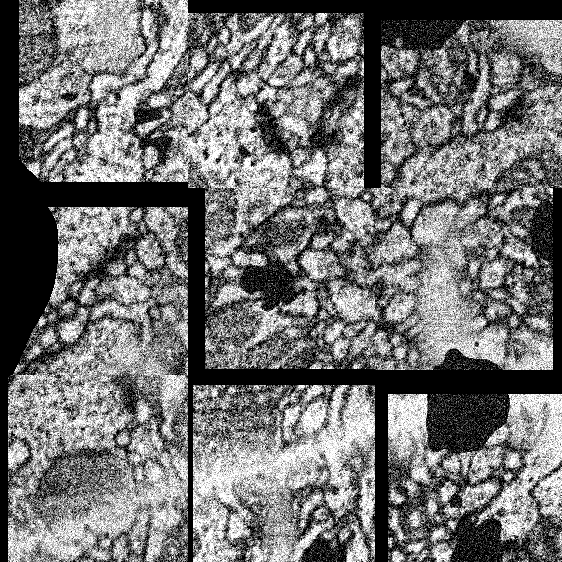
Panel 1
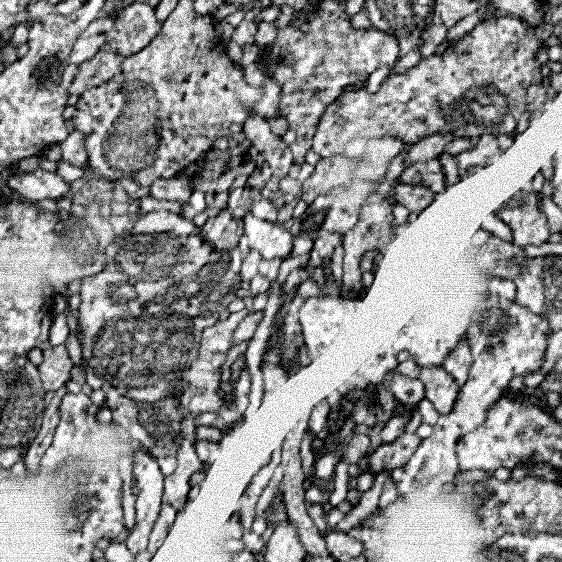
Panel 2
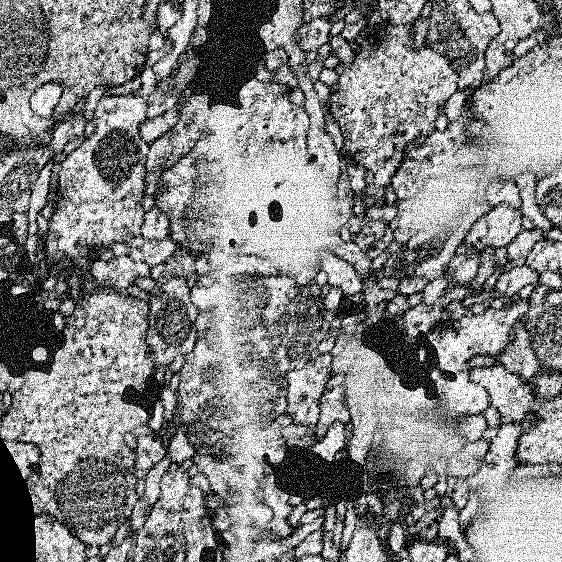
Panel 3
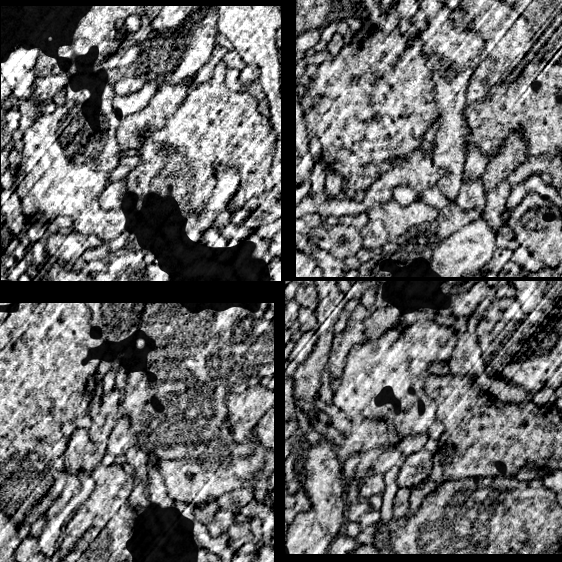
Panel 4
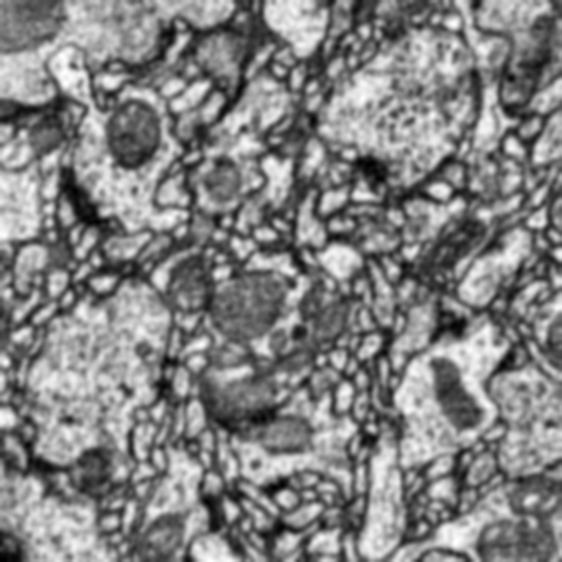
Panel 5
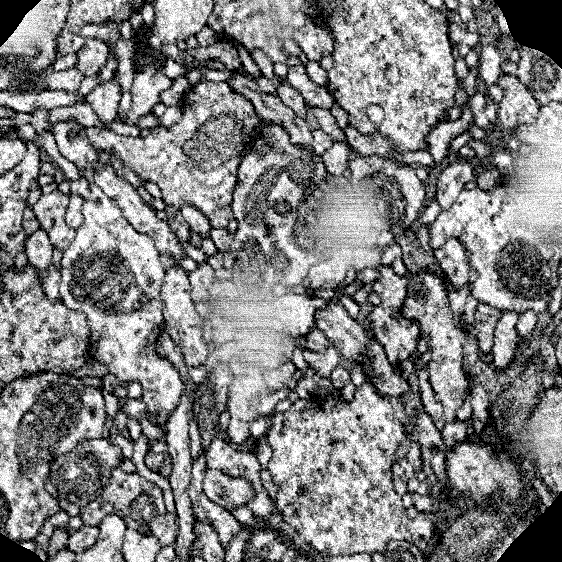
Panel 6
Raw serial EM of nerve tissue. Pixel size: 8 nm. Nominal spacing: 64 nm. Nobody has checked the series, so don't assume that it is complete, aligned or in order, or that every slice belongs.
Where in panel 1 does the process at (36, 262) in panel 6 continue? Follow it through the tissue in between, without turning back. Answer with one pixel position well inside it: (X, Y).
(472, 498)

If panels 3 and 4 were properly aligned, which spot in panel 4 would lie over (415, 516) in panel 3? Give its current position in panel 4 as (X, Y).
(351, 521)

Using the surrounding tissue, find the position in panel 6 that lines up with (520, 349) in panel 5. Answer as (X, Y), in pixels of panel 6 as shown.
(92, 364)

